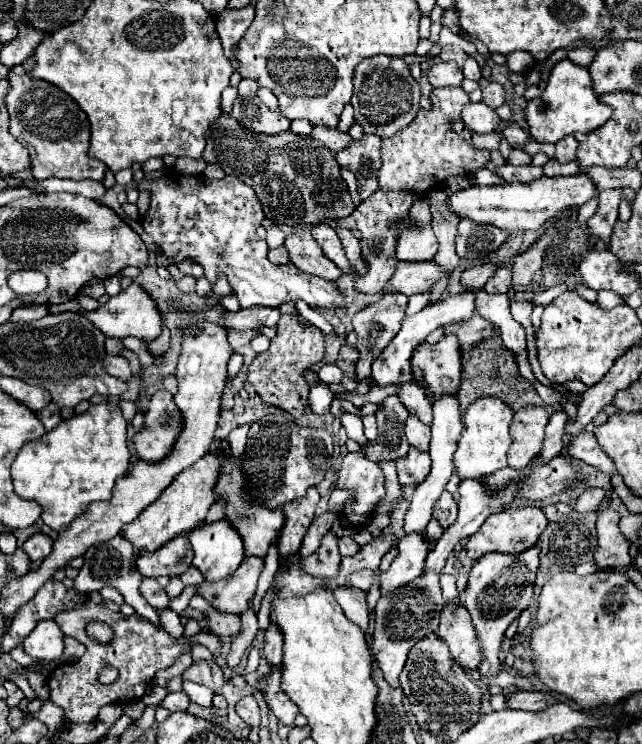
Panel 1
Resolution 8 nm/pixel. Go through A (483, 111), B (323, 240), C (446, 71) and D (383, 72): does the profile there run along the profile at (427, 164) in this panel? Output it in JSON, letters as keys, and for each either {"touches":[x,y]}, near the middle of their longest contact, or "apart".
{"A":{"touches":[463,108]},"B":{"touches":[329,225]},"C":{"touches":[446,85]},"D":{"touches":[402,127]}}

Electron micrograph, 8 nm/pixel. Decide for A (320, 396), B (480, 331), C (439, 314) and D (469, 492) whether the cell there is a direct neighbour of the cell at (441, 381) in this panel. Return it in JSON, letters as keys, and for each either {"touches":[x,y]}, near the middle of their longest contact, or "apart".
{"A":"apart","B":{"touches":[456,336]},"C":{"touches":[410,357]},"D":"apart"}

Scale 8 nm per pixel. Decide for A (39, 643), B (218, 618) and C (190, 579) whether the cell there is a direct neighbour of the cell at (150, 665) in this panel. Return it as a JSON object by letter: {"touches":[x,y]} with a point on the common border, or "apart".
{"A":{"touches":[59,626]},"B":{"touches":[213,633]},"C":"apart"}

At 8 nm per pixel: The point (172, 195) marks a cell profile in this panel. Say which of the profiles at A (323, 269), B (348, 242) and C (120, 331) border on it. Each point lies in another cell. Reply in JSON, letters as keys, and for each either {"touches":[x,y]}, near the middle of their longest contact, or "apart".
{"A":{"touches":[310,273]},"B":"apart","C":"apart"}

